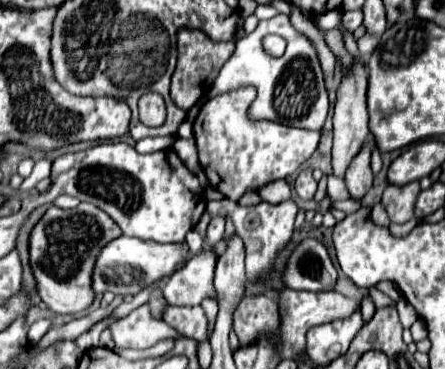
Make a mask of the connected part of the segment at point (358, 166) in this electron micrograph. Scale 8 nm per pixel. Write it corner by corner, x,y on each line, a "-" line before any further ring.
370,139
368,143
362,145
360,153
352,159
352,163
346,169
346,187
350,191
350,195
354,199
362,199
366,195
366,191
372,187
374,175
370,169
370,153
374,147
374,139

